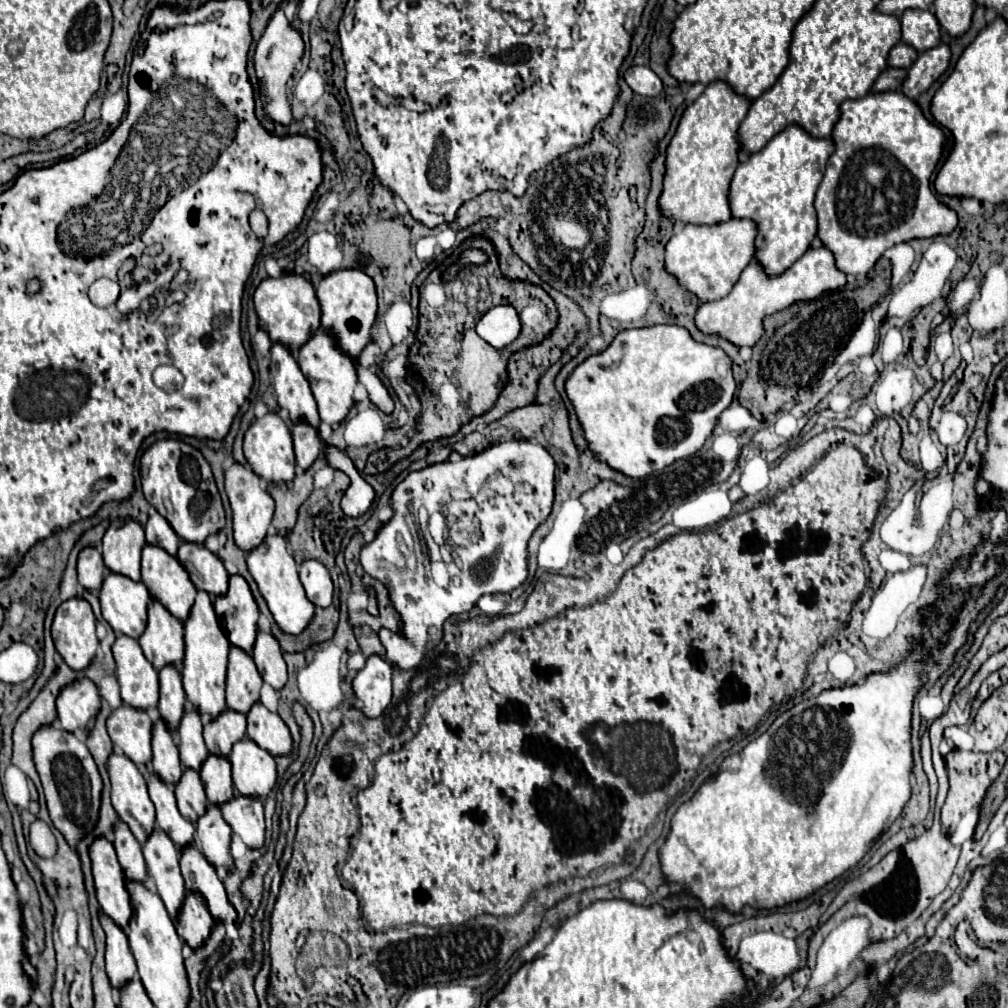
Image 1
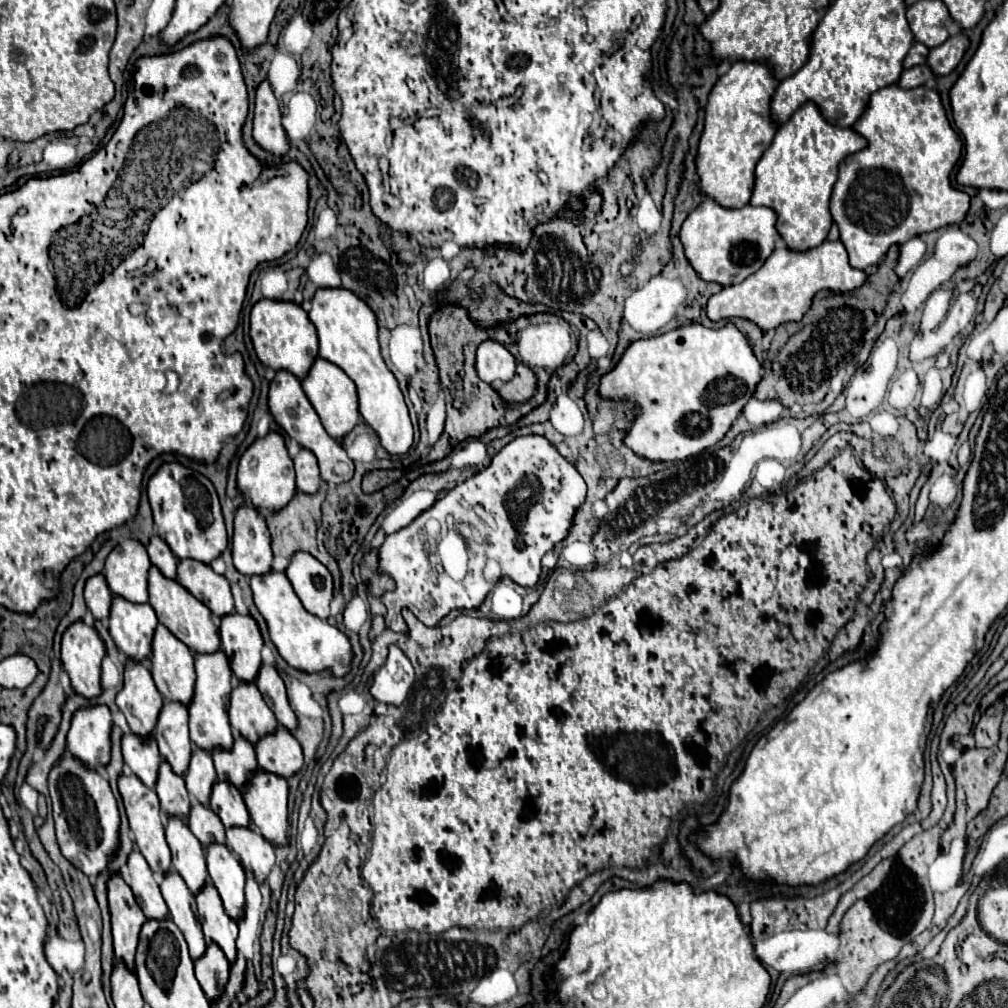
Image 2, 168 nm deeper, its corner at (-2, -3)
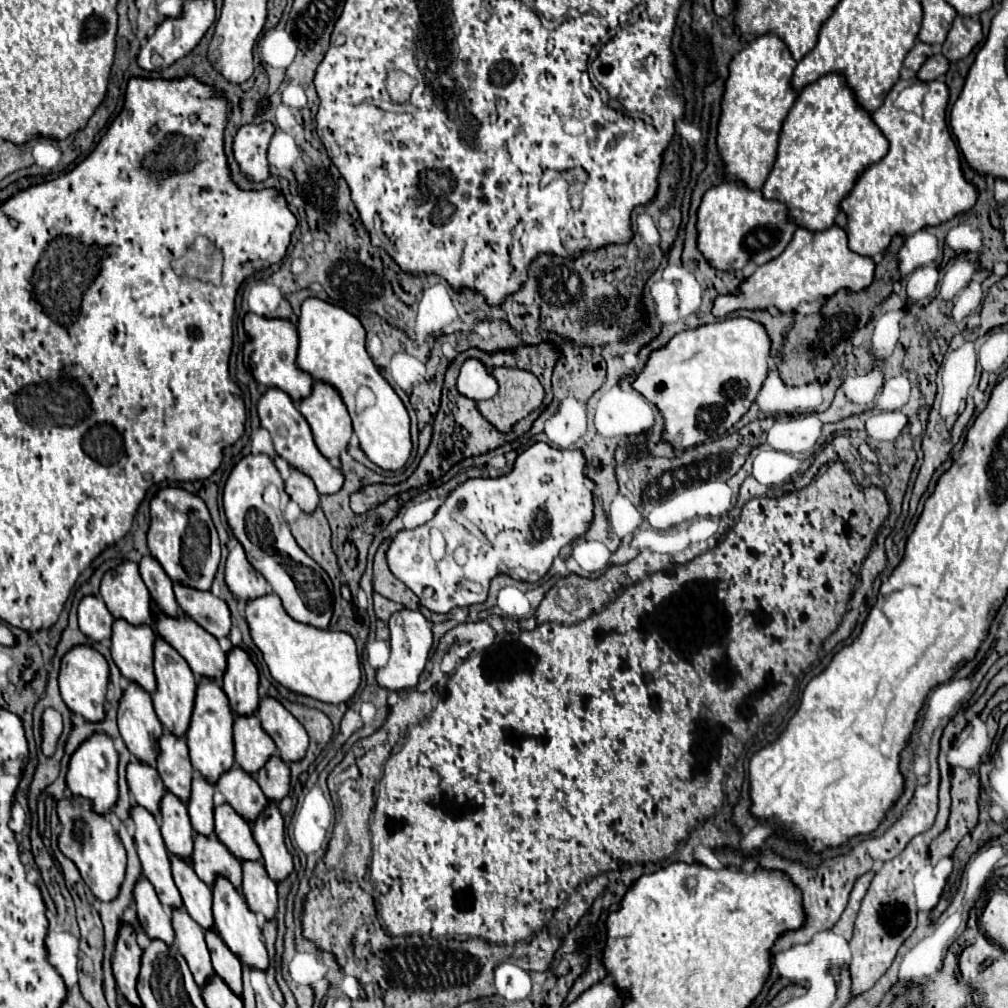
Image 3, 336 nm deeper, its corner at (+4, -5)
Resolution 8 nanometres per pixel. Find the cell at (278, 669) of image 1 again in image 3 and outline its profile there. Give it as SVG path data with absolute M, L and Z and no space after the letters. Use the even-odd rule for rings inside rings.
M270 695L260 699L258 717L264 725L264 731L274 739L278 755L286 761L298 761L308 749L306 729L296 721L296 717L282 707L282 703Z

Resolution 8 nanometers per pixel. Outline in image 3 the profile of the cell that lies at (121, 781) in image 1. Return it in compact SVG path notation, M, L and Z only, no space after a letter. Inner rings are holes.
M142 805L130 807L130 819L134 823L134 843L142 863L142 873L154 885L164 907L182 907L180 893L172 881L170 859L156 817Z

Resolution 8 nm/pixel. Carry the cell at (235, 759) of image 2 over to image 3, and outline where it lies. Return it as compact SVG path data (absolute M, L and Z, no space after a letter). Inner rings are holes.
M240 765L224 771L216 781L216 789L246 821L254 821L268 801L254 775L240 769Z

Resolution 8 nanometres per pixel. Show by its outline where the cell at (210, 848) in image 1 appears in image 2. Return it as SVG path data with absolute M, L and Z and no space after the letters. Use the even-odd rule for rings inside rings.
M212 843L206 851L208 875L222 899L224 911L232 921L240 921L246 911L246 875L240 861L234 857L230 847Z

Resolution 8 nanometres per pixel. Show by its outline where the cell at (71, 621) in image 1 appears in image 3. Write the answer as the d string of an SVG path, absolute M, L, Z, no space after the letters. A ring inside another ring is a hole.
M76 645L72 647L60 663L60 693L64 697L64 703L70 707L70 711L80 713L88 721L100 721L104 719L104 699L106 699L106 685L108 685L108 663L106 659L88 645Z

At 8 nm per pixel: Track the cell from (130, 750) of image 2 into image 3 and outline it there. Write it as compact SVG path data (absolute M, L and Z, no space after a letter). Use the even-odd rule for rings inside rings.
M130 759L126 767L126 779L128 787L134 795L134 801L142 807L146 807L154 817L160 815L160 799L164 795L162 779L154 765L144 765L142 761Z

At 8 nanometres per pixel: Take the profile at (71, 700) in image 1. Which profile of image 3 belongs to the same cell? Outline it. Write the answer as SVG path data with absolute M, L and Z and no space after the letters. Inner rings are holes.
M94 733L90 735L86 741L82 741L78 745L78 749L72 753L70 763L68 763L68 773L66 773L66 781L72 793L82 795L92 799L92 805L98 813L106 813L108 809L114 807L116 799L118 799L118 753L112 745L112 739L106 733Z

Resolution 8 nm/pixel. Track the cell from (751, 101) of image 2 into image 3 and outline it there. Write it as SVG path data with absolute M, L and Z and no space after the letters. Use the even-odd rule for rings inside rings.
M766 33L748 43L728 65L716 147L724 163L724 173L752 191L762 189L772 169L782 121L798 97L790 87L794 67L796 61L788 53L788 47L774 33Z

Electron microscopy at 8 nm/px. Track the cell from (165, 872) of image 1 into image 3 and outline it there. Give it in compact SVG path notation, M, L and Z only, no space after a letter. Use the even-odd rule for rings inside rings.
M182 907L172 909L172 927L176 935L174 947L184 955L196 983L202 987L214 973L210 953L204 941L204 929L200 929L200 925L196 925L196 921L192 921L192 917L188 917L186 909Z

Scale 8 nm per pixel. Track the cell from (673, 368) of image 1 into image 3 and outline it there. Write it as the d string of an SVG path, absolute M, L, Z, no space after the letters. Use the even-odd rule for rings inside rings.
M732 317L676 333L666 345L650 351L644 369L634 377L630 385L658 407L662 413L662 441L680 451L726 435L726 429L730 429L754 403L756 393L760 391L760 385L770 371L768 359L770 339L764 327L746 317Z

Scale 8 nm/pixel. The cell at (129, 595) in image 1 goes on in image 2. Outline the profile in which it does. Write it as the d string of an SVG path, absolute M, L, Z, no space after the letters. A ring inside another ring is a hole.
M114 597L108 629L116 647L132 661L142 663L152 653L152 637L158 625L154 609Z

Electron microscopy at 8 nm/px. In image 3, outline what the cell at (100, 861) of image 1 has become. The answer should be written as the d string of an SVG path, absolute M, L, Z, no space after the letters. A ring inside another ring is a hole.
M124 923L118 931L116 951L112 957L112 969L114 969L114 979L116 979L118 989L136 1007L140 1007L140 997L136 993L140 953L142 949L136 943L136 929L130 923Z

